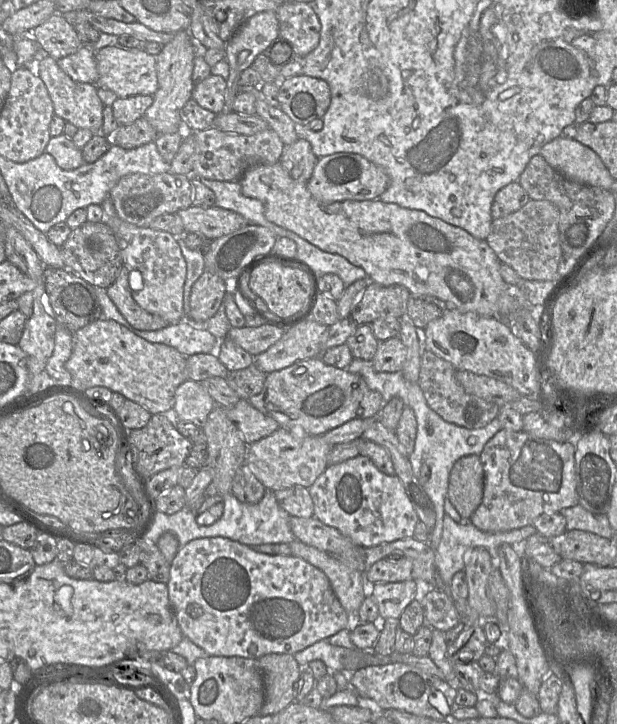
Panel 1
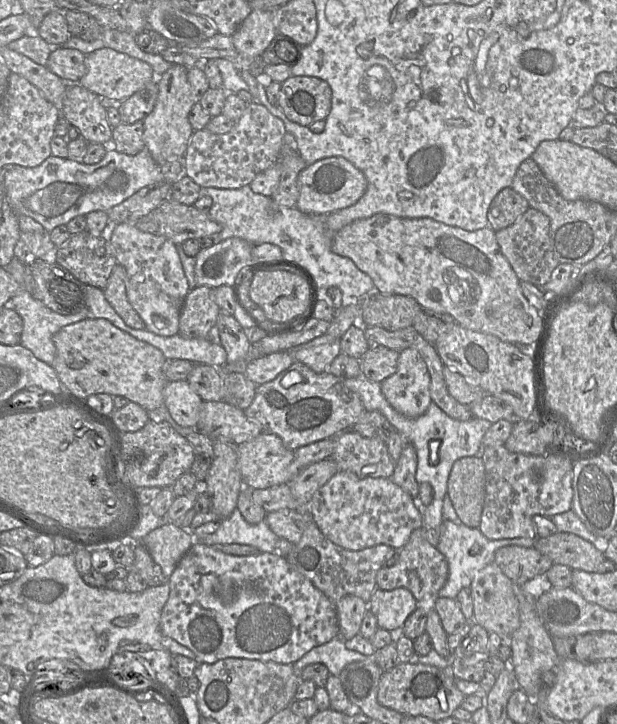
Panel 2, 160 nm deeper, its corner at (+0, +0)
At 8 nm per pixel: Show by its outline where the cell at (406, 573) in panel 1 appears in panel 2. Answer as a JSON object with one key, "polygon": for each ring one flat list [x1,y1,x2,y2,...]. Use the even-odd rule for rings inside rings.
{"polygon":[[424,528,414,530,408,542,399,550,399,559,392,567,383,566,376,575,377,588,408,589,419,603,432,603,448,578,448,562,445,556,432,546,424,536]]}

